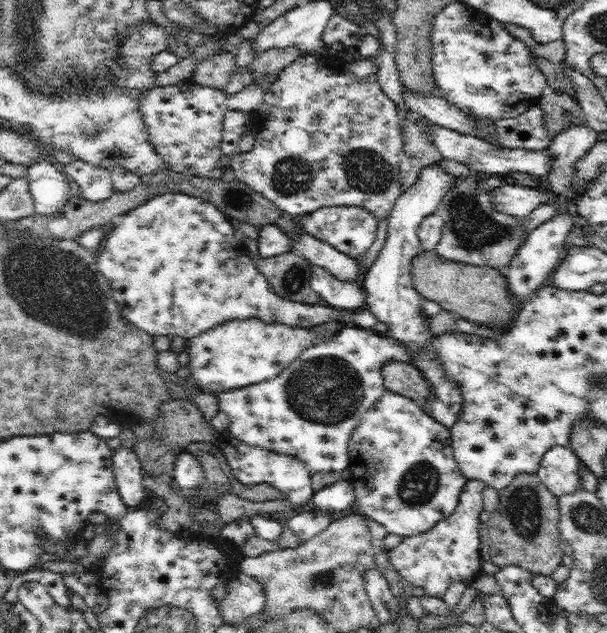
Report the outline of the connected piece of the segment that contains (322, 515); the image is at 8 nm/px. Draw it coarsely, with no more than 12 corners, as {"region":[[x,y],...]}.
{"region":[[307,507],[286,522],[304,544],[328,529],[329,512]]}

